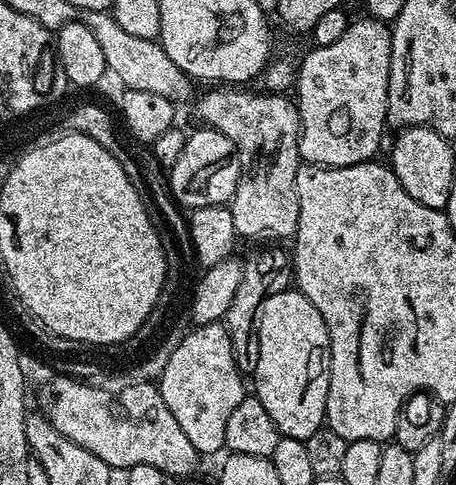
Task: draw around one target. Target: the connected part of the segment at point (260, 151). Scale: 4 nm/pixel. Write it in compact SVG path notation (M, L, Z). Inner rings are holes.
M216 89L204 95L196 111L207 126L221 131L234 141L240 154L240 180L232 194L234 229L241 240L291 240L298 229L298 193L296 174L300 158L300 113L297 104L288 99L256 99L248 89Z

